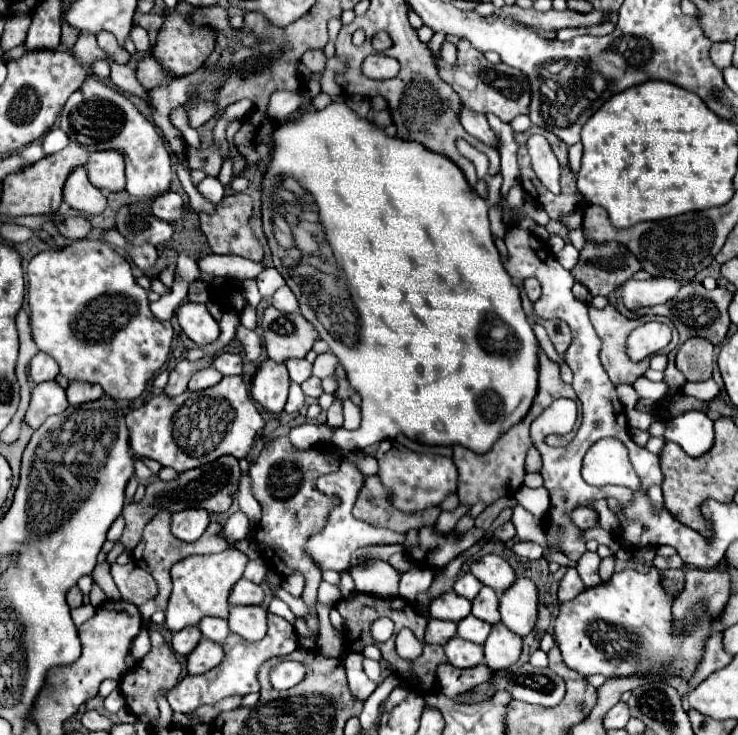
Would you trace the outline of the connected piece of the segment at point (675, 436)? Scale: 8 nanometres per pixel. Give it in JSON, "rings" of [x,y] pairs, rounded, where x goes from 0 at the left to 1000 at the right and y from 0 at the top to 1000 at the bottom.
{"rings":[[[934,558],[904,571],[901,599],[920,604],[934,620],[950,620],[966,607],[966,571],[947,558]]]}

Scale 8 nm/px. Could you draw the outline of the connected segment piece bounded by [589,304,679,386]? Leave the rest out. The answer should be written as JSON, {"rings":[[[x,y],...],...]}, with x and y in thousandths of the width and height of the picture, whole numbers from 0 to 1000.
{"rings":[[[798,414],[798,430],[801,430],[801,441],[804,441],[804,446],[806,446],[806,452],[812,454],[812,460],[814,460],[814,465],[817,465],[816,475],[812,482],[812,487],[817,501],[825,509],[825,514],[828,514],[828,520],[833,522],[833,525],[839,525],[839,522],[858,522],[863,514],[873,510],[873,507],[879,501],[881,487],[877,486],[867,493],[856,493],[847,478],[847,465],[850,457],[855,453],[856,448],[867,444],[869,439],[875,439],[881,437],[896,437],[905,439],[911,446],[911,463],[900,473],[902,476],[901,483],[905,483],[912,475],[919,471],[920,467],[920,454],[915,444],[911,438],[898,430],[892,429],[875,429],[866,434],[851,434],[844,433],[831,416],[820,416],[817,422],[812,422],[812,419],[806,419],[804,414]]]}

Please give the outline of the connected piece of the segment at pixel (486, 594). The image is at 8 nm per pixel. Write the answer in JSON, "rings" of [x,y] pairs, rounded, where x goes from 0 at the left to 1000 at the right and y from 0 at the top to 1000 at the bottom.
{"rings":[[[654,797],[652,805],[641,816],[638,835],[646,838],[649,844],[671,849],[671,846],[676,846],[676,830],[673,830],[673,824],[676,824],[676,811],[663,797]]]}

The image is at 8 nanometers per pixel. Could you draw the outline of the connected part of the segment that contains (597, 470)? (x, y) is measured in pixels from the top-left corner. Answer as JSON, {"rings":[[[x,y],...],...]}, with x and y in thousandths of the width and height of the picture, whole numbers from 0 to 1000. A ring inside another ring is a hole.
{"rings":[[[831,596],[812,599],[809,604],[804,604],[798,610],[798,615],[790,623],[790,650],[798,659],[847,659],[858,667],[863,667],[863,661],[866,661],[866,650],[863,650],[858,634],[852,631],[850,610],[839,599],[831,599]]]}

